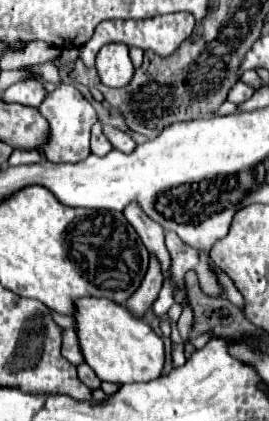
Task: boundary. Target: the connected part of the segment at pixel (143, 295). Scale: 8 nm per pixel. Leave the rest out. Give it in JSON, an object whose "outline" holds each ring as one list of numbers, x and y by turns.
{"outline":[[151,254,149,260,149,270,139,286,139,290,123,304,131,314,135,314,137,318,143,318,145,312,153,306,153,302,157,300,157,294,161,290,163,284,163,270,161,270,161,262]]}

